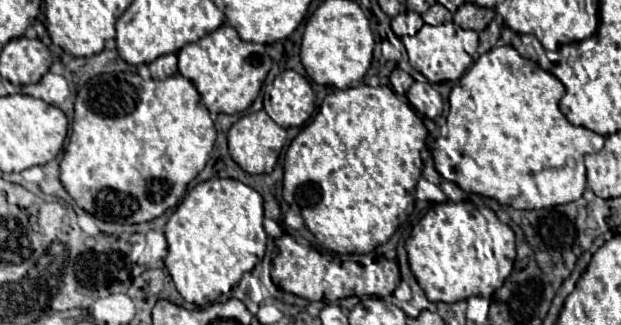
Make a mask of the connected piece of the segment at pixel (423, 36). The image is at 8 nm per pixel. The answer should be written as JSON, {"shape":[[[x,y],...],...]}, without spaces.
{"shape":[[[443,23],[443,25],[423,25],[415,37],[403,37],[401,39],[407,53],[409,53],[409,63],[413,69],[421,71],[431,83],[443,83],[443,81],[457,81],[473,63],[473,57],[463,49],[461,39],[457,37],[455,25],[453,23]]]}

